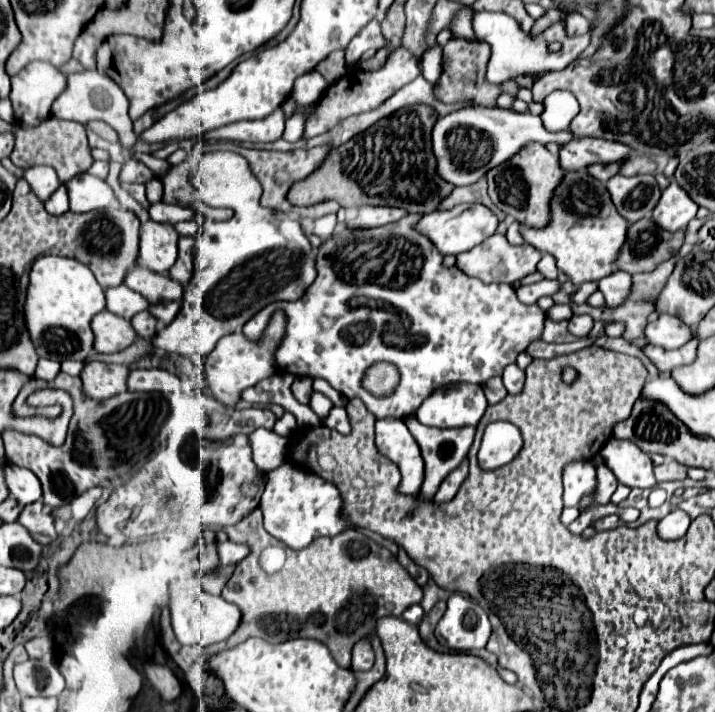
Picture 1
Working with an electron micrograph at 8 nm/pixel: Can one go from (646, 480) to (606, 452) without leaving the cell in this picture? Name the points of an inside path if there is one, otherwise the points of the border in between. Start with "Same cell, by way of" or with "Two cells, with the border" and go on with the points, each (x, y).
Same cell, by way of (644, 477)

